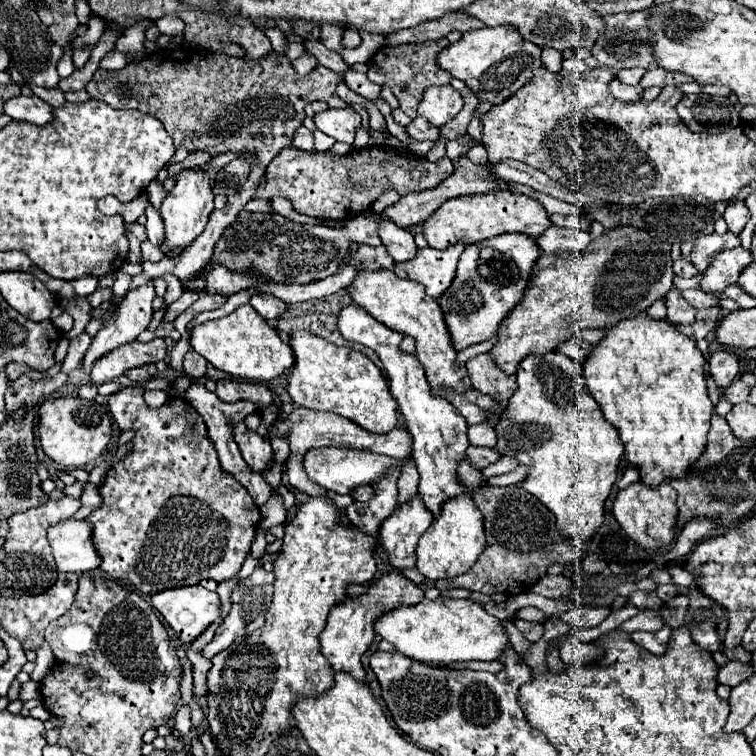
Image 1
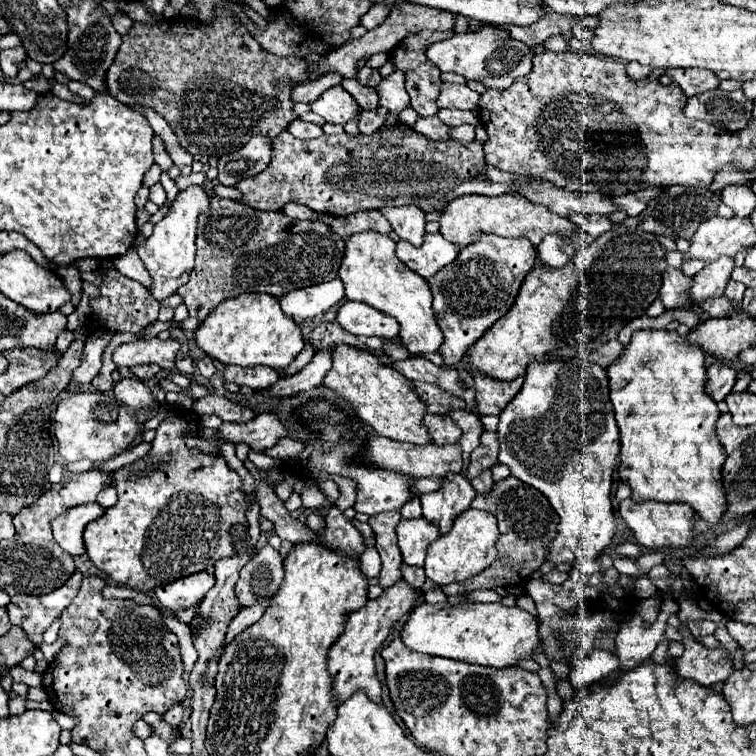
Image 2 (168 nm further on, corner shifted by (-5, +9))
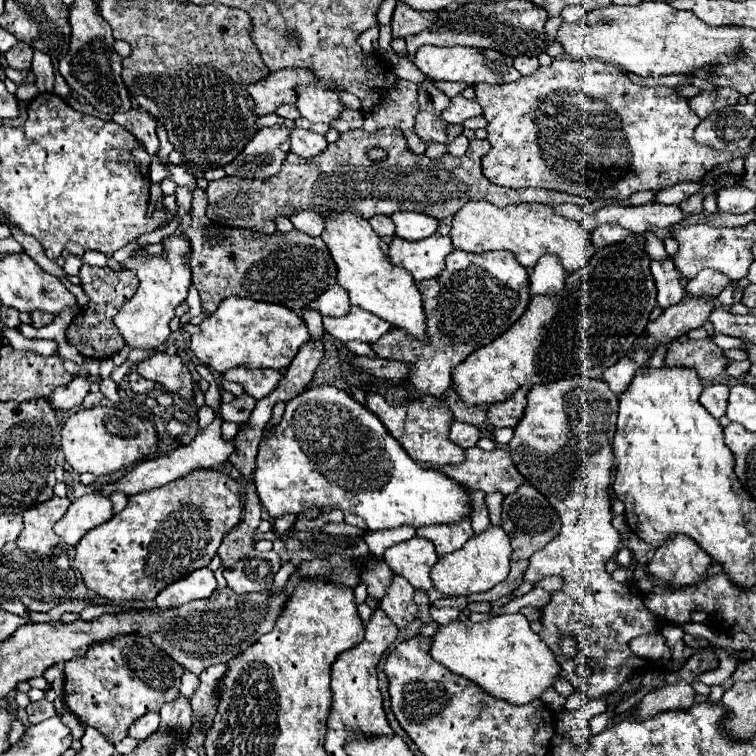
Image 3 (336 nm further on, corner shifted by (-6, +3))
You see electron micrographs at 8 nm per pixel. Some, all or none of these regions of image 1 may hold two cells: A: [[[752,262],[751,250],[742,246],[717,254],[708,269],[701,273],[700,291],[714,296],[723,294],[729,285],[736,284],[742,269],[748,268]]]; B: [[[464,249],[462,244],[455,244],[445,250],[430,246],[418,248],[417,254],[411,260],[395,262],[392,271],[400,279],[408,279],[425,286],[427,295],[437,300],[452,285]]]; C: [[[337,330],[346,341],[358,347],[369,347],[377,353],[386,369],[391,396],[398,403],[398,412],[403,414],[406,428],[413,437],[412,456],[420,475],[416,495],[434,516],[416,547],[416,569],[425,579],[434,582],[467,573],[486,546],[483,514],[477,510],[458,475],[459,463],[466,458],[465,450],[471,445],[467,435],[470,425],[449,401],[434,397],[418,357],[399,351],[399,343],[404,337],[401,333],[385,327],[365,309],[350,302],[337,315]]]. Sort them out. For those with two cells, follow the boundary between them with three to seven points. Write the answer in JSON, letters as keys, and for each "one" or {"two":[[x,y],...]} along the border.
{"A":"one","B":"one","C":{"two":[[468,493],[450,498],[441,507],[435,518]]}}

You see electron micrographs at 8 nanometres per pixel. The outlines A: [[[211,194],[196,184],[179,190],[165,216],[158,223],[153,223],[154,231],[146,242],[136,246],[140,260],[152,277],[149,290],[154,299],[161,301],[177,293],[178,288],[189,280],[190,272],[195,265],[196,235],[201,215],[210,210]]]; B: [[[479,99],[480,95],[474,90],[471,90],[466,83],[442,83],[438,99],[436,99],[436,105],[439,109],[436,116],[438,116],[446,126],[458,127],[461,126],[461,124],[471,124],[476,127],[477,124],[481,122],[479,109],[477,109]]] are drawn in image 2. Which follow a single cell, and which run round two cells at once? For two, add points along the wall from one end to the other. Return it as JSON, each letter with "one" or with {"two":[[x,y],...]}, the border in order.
{"A":"one","B":{"two":[[439,109],[458,108],[476,109]]}}

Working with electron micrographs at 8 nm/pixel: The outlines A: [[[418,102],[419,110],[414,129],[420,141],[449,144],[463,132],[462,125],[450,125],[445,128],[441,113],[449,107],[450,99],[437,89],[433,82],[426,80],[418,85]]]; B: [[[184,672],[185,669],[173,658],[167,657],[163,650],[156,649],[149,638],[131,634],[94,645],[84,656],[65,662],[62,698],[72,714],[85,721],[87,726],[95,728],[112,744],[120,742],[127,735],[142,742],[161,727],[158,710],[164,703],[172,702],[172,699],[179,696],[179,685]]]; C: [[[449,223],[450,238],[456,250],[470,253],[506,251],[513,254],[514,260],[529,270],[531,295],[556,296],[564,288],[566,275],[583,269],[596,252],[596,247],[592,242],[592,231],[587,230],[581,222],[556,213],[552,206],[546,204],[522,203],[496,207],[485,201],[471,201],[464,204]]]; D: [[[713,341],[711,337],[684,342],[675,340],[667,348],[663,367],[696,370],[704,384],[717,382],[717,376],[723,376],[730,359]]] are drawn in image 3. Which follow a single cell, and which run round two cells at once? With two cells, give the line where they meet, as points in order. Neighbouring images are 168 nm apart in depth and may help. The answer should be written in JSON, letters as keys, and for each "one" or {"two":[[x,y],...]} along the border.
{"A":"one","B":{"two":[[157,711],[144,713],[127,729],[128,734]]},"C":{"two":[[529,270],[546,253],[553,253],[558,258],[559,264],[566,274]]},"D":"one"}

